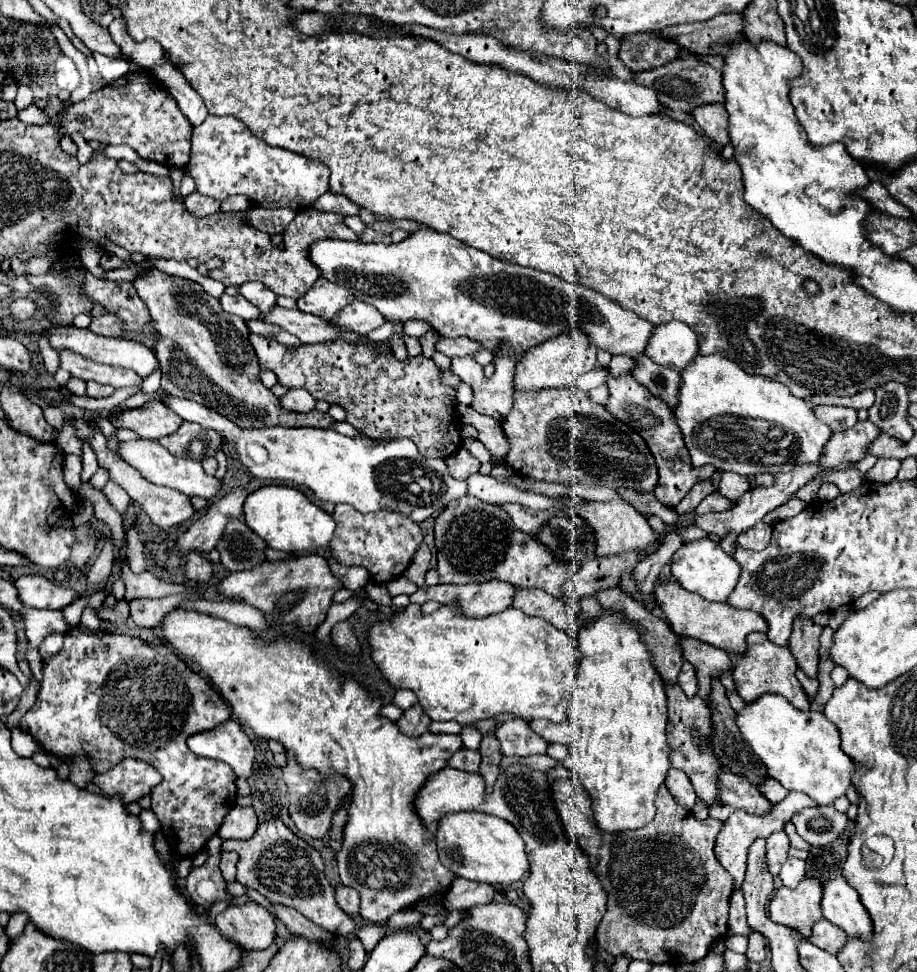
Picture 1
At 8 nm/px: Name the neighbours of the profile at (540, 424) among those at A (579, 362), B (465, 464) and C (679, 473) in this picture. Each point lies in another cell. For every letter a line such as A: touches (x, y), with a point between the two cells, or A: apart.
A: touches (545, 387)
B: apart
C: touches (633, 429)

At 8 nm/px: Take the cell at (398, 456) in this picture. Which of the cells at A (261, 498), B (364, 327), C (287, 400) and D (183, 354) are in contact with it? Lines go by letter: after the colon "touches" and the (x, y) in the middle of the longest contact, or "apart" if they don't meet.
A: touches (281, 483)
B: apart
C: apart
D: touches (240, 425)

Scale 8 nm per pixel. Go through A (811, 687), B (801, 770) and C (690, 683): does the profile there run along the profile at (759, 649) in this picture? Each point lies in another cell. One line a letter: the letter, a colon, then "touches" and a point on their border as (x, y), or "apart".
A: touches (801, 685)
B: touches (783, 697)
C: apart

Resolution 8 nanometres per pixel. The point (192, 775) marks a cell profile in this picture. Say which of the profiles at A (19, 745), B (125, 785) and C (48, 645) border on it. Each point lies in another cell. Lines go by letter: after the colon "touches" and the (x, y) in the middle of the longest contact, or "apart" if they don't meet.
A: touches (32, 737)
B: touches (144, 762)
C: touches (59, 650)

